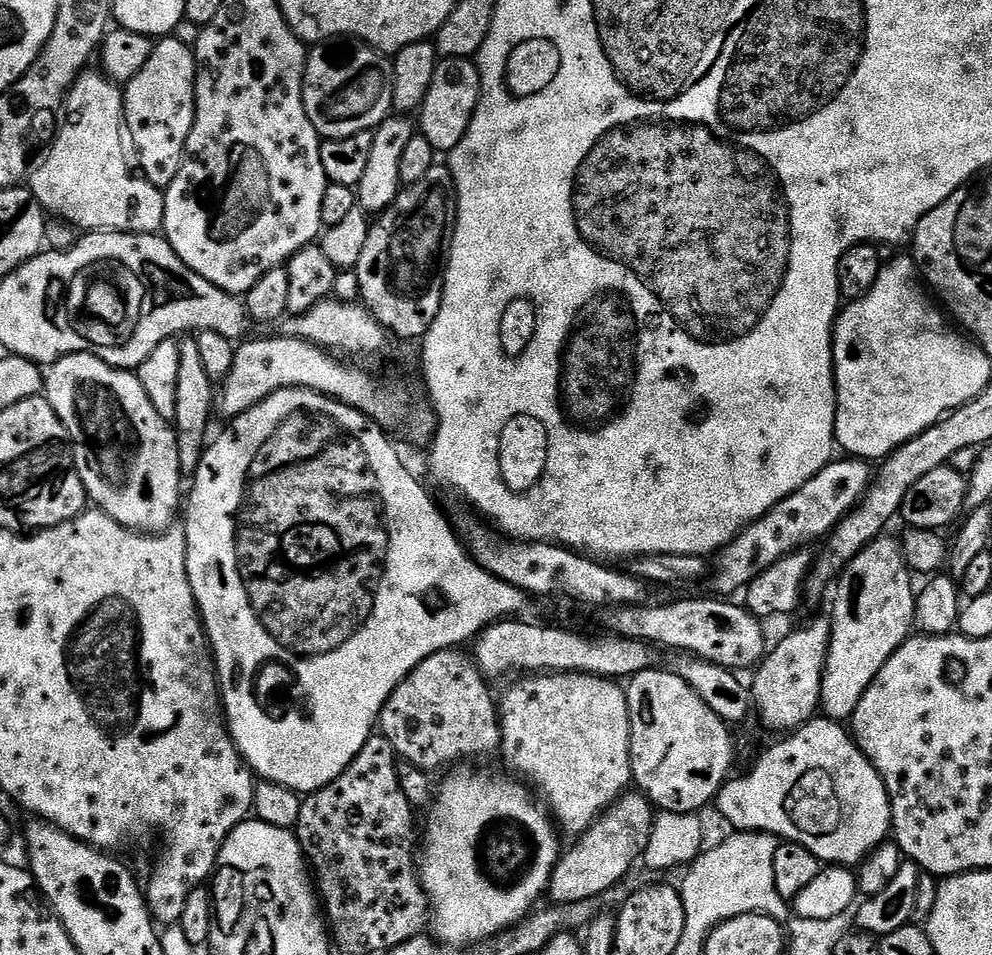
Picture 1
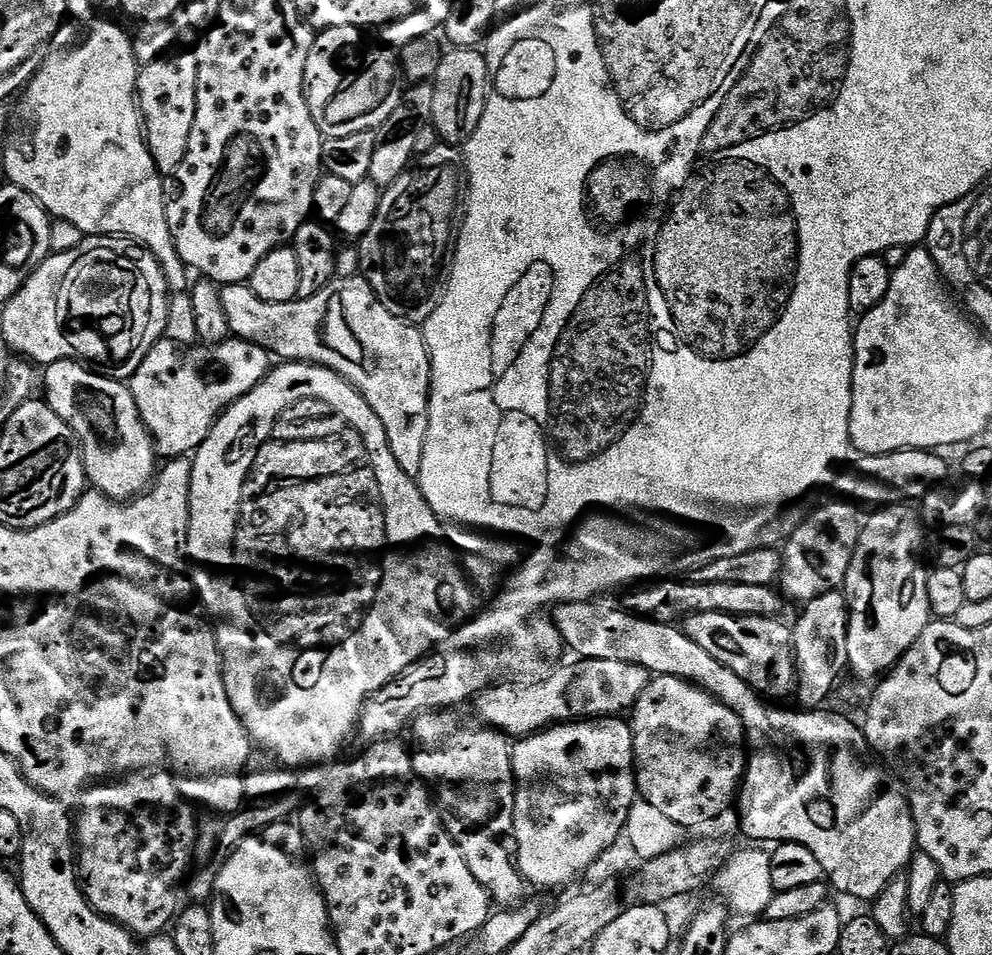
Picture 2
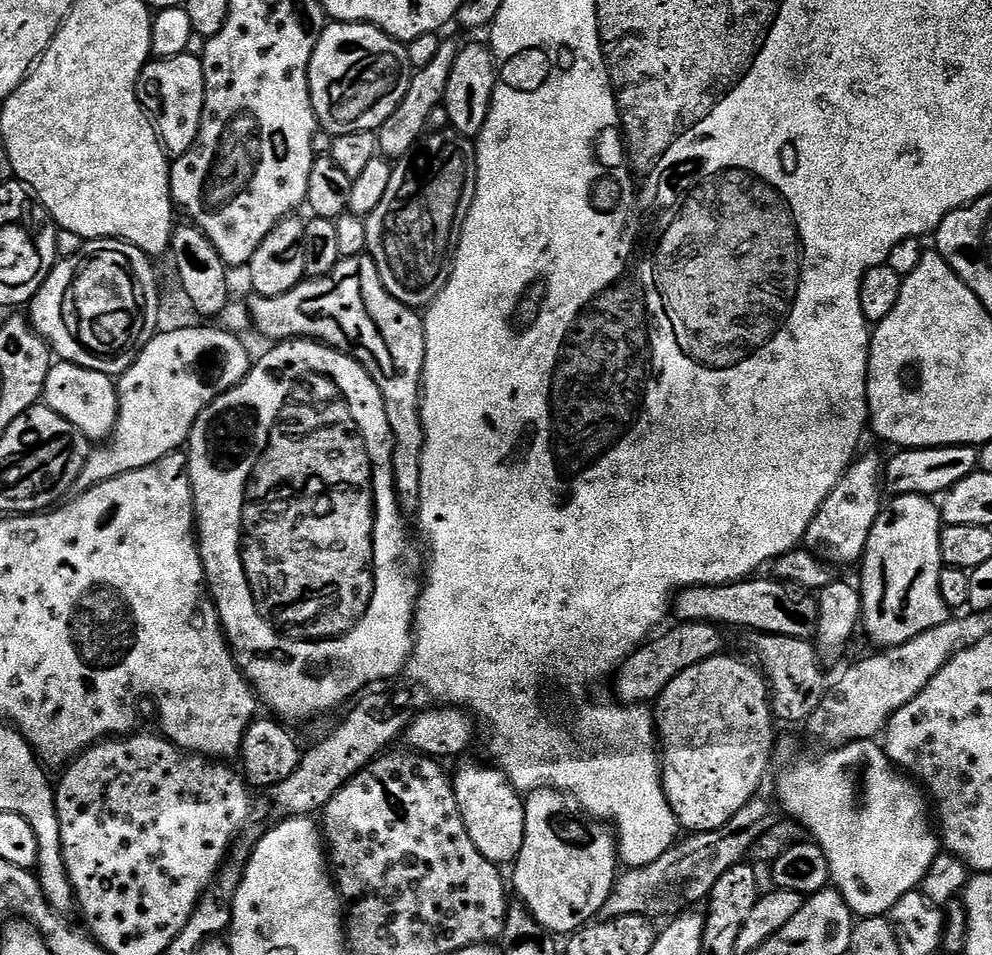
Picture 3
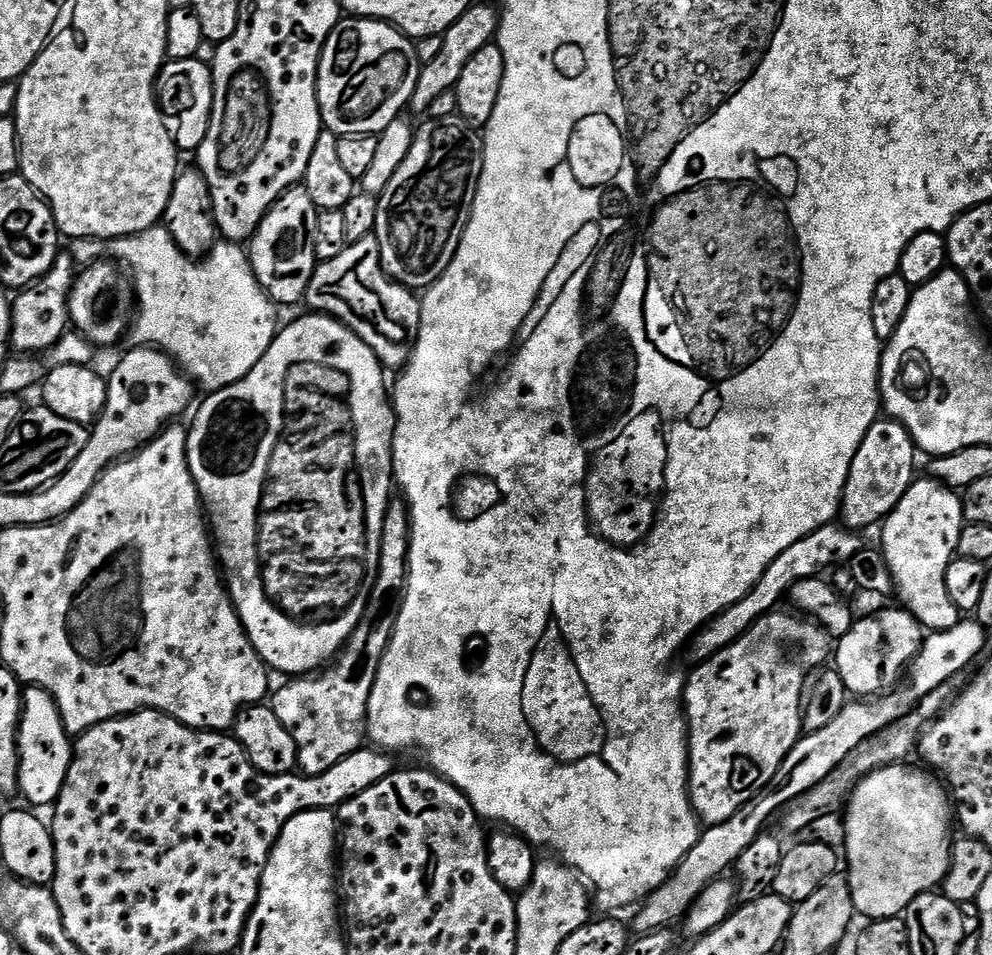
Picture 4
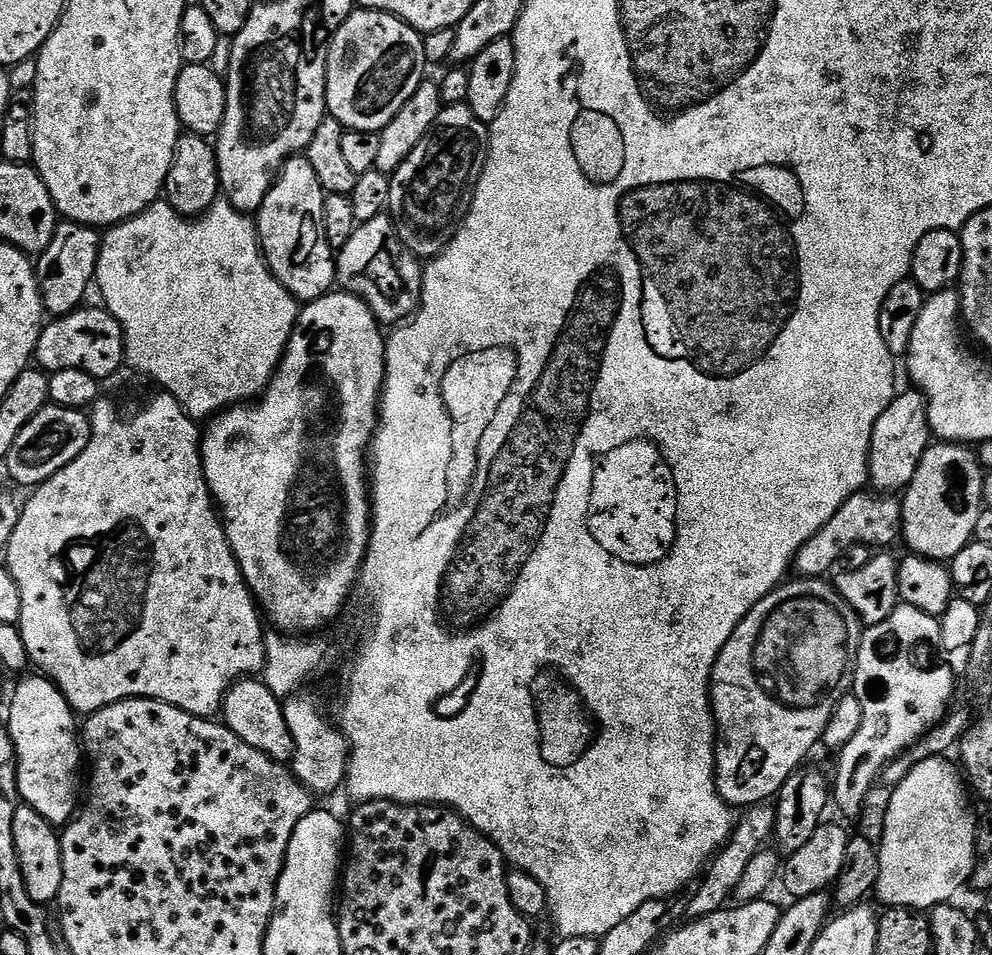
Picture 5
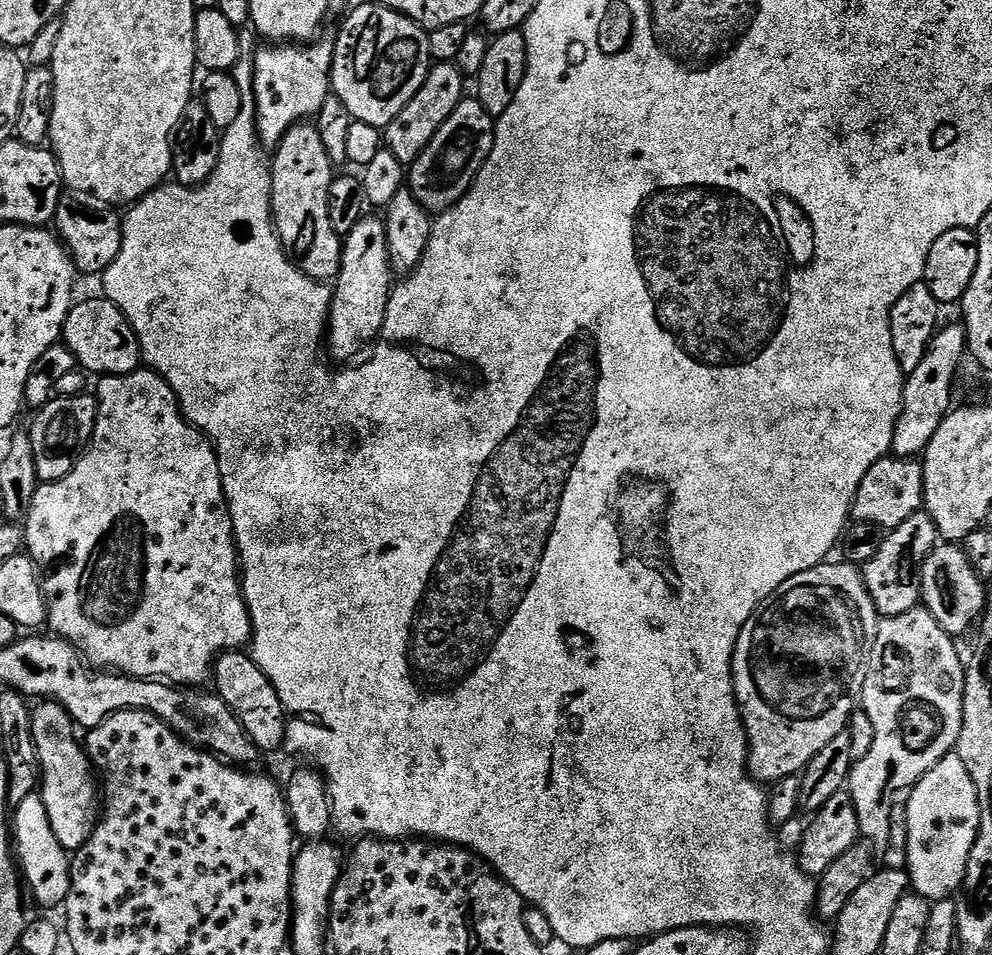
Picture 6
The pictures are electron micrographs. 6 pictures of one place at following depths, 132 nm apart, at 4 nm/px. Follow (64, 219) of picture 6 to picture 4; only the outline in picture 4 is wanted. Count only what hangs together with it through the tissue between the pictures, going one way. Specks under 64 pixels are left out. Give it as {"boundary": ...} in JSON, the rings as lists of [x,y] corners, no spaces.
{"boundary":[[[67,254],[57,256],[51,270],[41,280],[35,280],[11,301],[12,327],[10,344],[20,354],[43,354],[69,331],[68,296],[76,284],[78,267]]]}

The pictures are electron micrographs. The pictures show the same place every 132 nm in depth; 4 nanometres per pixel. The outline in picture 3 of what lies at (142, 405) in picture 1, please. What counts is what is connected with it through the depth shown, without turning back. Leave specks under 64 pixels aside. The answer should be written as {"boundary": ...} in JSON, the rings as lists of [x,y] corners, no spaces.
{"boundary":[[[53,363],[46,378],[43,403],[62,418],[66,418],[66,422],[78,426],[78,430],[82,430],[82,434],[89,442],[107,441],[116,429],[118,418],[116,384],[113,377],[98,370],[86,370],[77,364]]]}

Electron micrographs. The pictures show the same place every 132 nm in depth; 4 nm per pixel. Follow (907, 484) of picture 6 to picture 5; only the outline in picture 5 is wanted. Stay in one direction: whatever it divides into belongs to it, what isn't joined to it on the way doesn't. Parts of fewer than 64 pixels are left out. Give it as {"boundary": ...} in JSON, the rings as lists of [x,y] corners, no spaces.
{"boundary":[[[875,490],[855,492],[846,498],[846,502],[842,502],[838,514],[834,514],[834,518],[830,518],[830,522],[826,522],[826,526],[822,526],[822,530],[818,530],[818,534],[814,534],[802,550],[798,550],[794,561],[795,575],[805,580],[827,577],[827,572],[837,567],[842,554],[859,544],[871,550],[891,549],[888,547],[901,539],[903,527],[902,503],[895,495],[881,494]]]}

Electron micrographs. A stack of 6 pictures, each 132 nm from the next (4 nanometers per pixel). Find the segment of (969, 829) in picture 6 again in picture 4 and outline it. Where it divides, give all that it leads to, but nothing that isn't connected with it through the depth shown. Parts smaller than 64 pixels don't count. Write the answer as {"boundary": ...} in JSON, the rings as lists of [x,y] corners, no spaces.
{"boundary":[[[908,762],[891,764],[863,777],[849,796],[843,813],[846,821],[843,855],[848,858],[846,875],[852,891],[852,906],[859,915],[861,912],[868,916],[869,921],[903,917],[918,894],[939,889],[943,885],[952,861],[954,808],[950,803],[950,793],[931,771],[923,767],[911,768],[910,765]]]}

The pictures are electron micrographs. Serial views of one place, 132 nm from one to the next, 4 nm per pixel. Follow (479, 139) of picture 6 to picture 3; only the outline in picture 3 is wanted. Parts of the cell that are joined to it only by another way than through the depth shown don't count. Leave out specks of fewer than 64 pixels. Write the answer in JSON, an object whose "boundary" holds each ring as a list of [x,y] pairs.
{"boundary":[[[454,131],[425,135],[412,151],[395,161],[390,186],[378,210],[366,217],[368,240],[367,255],[378,266],[384,289],[406,306],[427,309],[438,298],[452,273],[456,259],[456,243],[460,240],[460,227],[464,216],[476,197],[476,146],[467,136]]]}

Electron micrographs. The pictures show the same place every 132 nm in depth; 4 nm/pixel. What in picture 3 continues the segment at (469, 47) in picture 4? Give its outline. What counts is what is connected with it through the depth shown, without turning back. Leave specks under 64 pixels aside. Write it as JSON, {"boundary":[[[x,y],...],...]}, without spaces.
{"boundary":[[[445,39],[440,44],[433,61],[413,73],[410,86],[406,90],[406,98],[402,98],[402,102],[398,102],[394,114],[390,114],[390,118],[386,118],[386,122],[382,122],[382,126],[378,130],[379,155],[395,162],[420,143],[425,135],[424,127],[427,116],[444,103],[446,82],[450,82],[450,70],[454,70],[454,58],[458,58],[460,49],[459,43],[455,44],[454,41]]]}

